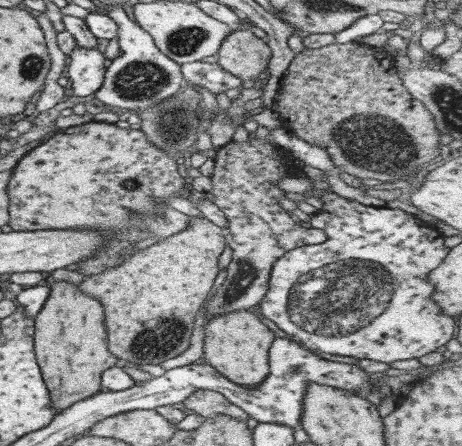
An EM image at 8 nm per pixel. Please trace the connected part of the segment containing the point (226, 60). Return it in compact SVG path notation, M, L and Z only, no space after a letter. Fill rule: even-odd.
M235 28L221 42L217 56L216 64L250 85L268 67L270 48L265 39L257 38L251 31Z

